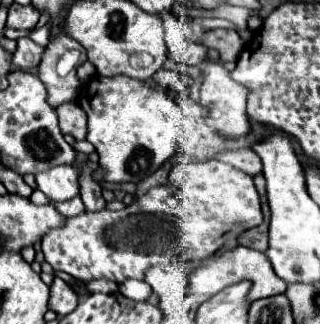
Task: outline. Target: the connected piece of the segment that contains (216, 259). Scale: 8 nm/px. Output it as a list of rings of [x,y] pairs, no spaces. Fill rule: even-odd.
[[[249,247],[221,249],[219,253],[207,257],[203,261],[203,265],[197,267],[197,275],[193,275],[193,279],[201,279],[201,283],[197,283],[197,297],[213,297],[215,293],[219,293],[225,287],[229,287],[233,283],[239,283],[239,281],[251,281],[253,283],[253,287],[247,295],[249,301],[273,297],[273,295],[285,293],[285,289],[287,289],[287,283],[275,275],[269,259],[261,251],[249,249]]]

